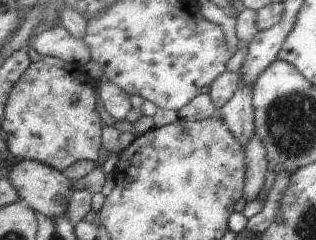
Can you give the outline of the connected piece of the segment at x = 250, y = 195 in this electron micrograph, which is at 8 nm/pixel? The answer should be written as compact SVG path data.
M259 133L253 135L253 139L249 141L246 147L247 162L247 183L244 190L244 198L246 201L258 199L265 185L265 177L269 173L269 160L267 159L267 147L261 141Z

